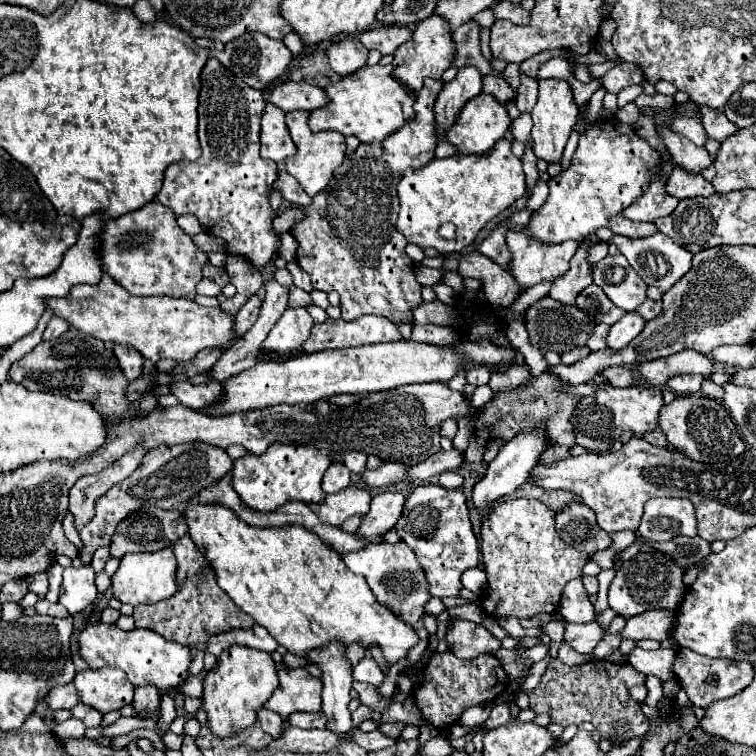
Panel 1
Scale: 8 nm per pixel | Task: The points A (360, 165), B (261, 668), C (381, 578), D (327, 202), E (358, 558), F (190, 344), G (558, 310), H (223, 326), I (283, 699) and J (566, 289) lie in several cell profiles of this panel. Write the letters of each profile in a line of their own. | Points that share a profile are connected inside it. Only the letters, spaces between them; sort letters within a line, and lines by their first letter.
A D
B
C E
F H
G
I
J

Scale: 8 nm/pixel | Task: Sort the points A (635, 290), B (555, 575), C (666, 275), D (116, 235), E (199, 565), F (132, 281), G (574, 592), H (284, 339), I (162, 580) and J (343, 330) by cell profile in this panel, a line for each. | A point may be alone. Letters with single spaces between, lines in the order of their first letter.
A
B
C
D F
E
G
H
I
J

